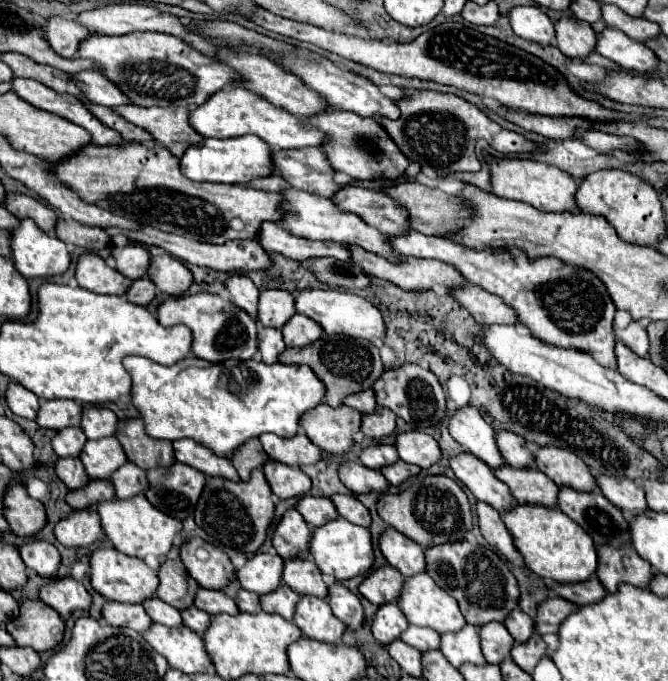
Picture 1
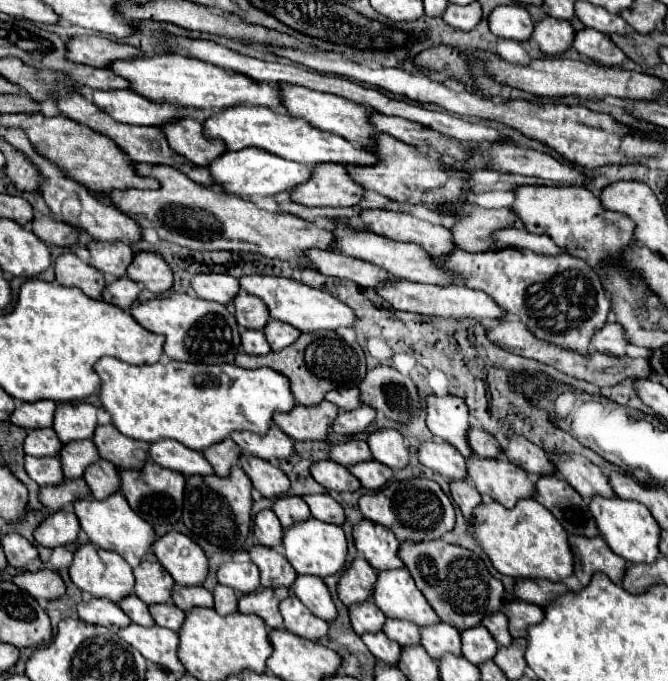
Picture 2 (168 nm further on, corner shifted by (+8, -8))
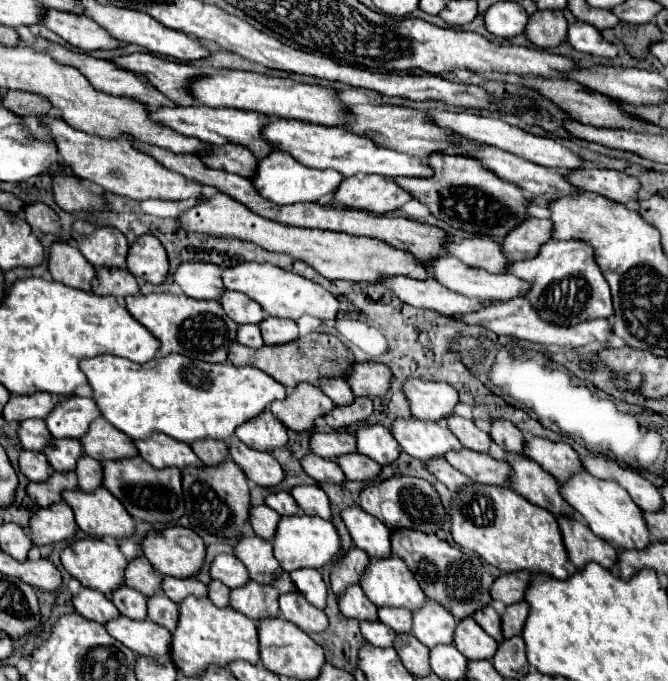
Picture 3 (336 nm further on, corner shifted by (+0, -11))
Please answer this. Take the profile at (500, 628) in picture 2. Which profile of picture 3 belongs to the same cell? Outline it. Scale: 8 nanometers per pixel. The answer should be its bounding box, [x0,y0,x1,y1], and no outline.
[474,606,504,642]

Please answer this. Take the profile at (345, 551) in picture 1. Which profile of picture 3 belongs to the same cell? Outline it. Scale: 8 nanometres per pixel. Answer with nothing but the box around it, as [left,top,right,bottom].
[272,514,340,572]

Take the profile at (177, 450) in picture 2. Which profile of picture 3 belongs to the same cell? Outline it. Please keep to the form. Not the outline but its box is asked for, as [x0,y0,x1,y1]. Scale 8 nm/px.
[134,432,202,468]

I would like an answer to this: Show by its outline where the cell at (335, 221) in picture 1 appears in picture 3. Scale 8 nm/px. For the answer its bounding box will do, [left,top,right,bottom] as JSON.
[426,256,532,302]

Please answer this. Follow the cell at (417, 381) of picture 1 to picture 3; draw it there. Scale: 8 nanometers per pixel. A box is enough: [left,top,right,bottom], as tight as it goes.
[346,362,390,396]

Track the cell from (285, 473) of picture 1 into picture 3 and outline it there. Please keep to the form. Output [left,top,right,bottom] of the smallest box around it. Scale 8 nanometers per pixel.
[228,436,284,488]

